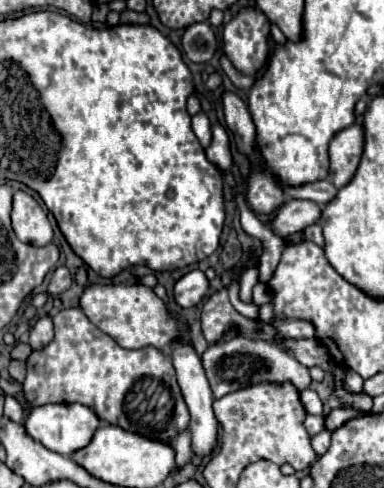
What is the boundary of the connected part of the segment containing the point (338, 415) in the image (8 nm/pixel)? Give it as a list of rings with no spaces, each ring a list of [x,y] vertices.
[[[347,406],[333,408],[329,414],[325,414],[325,428],[333,432],[333,430],[341,428],[345,422],[349,422],[349,420],[353,420],[353,418],[357,418],[357,416],[361,416],[362,414],[362,412],[357,412]]]

